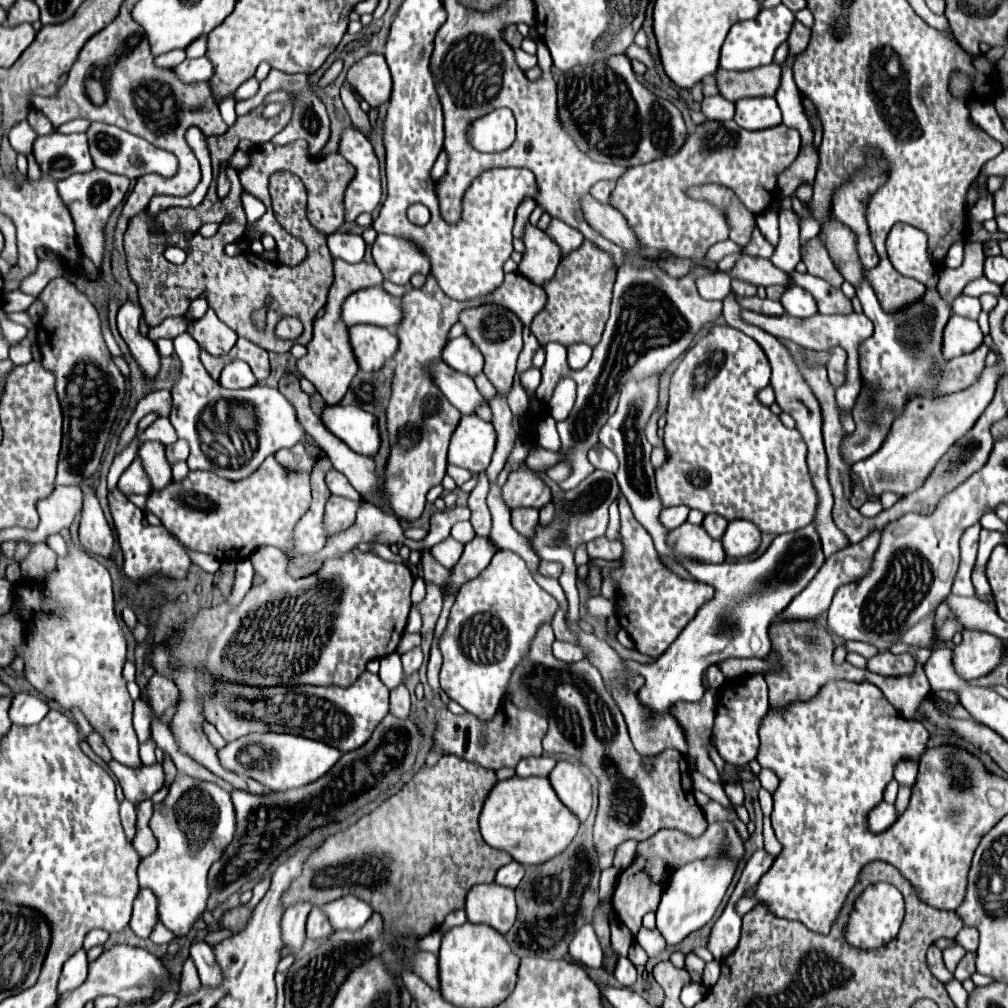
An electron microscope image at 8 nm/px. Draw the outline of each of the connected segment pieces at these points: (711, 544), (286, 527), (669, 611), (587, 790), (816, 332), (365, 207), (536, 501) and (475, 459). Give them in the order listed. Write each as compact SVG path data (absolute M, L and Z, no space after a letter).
M685 522L679 528L671 530L669 538L671 538L669 542L675 546L675 550L681 556L689 556L703 562L715 562L715 564L727 558L721 540L711 540L711 536L703 532L701 524Z
M269 456L255 474L245 480L231 482L219 478L215 472L189 472L183 482L171 482L161 492L151 492L147 500L147 510L157 514L163 526L173 532L187 548L213 554L217 560L241 562L251 556L259 546L277 546L283 552L293 550L293 530L303 514L311 506L311 474L309 472L289 472L281 468L275 456Z
M619 496L619 514L621 514L621 544L623 544L623 556L619 558L621 566L611 568L603 566L601 576L613 578L617 586L617 622L631 640L637 646L637 652L647 654L651 658L661 656L671 642L677 640L677 636L683 632L683 628L695 618L697 610L713 598L715 590L713 586L697 580L685 580L677 576L671 568L667 568L659 554L655 552L653 540L649 532L635 520L631 506L627 504L627 498Z
M559 760L557 766L549 774L549 780L551 780L553 790L559 794L559 800L567 804L567 808L575 812L575 816L583 822L591 812L591 784L583 772L583 764L577 760Z
M741 310L741 316L743 316L745 322L755 324L755 326L763 328L765 332L769 332L773 336L779 336L779 338L789 338L789 340L793 340L799 346L809 348L809 350L825 350L829 346L841 346L851 356L851 364L857 364L857 346L873 334L873 322L865 314L855 314L855 312L845 314L845 316L815 314L811 318L791 318L789 314L763 316L763 314L755 314L751 310Z
M345 130L339 152L355 166L355 178L345 192L347 222L353 222L363 212L373 212L381 200L379 162L371 142L359 130Z
M521 464L519 472L511 472L507 482L503 484L503 498L509 504L509 508L541 508L551 500L551 490L535 472Z
M461 416L459 426L449 444L449 462L467 468L471 474L483 472L495 452L497 432L491 422L479 416Z

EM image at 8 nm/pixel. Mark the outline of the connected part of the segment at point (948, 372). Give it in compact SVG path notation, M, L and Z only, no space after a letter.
M981 344L975 352L949 360L943 370L943 378L941 378L941 384L937 386L937 392L953 394L953 392L961 392L969 388L971 384L975 384L983 372L987 354L989 354L989 346Z

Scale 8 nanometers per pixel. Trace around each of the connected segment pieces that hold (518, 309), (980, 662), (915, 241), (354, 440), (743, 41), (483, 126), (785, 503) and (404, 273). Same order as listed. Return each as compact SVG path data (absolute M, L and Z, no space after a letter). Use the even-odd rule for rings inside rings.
M519 272L505 274L505 282L501 284L501 288L497 288L489 296L491 304L503 306L515 316L519 316L523 326L529 326L533 322L533 316L543 310L543 302L547 302L545 290Z
M963 630L963 642L953 648L953 668L963 680L973 680L995 670L1003 652L1001 638L979 630Z
M897 223L890 230L886 248L888 258L903 274L921 280L925 286L937 284L937 270L927 256L927 236L908 224Z
M327 406L321 414L323 424L335 432L353 452L375 456L381 448L379 422L369 412L355 406Z
M779 4L779 6L773 8L773 10L765 10L765 8L763 8L755 20L737 22L737 24L729 30L729 34L727 34L727 40L725 40L723 50L721 50L719 66L721 66L723 70L743 72L743 70L751 70L751 68L759 68L759 66L771 64L775 50L777 50L779 44L781 44L783 40L787 40L787 36L789 36L791 26L793 26L793 20L795 20L795 14L793 14L787 6Z
M499 108L477 118L469 126L469 138L479 152L499 152L509 148L515 140L515 118L511 110Z
M715 324L685 352L669 386L669 408L665 414L667 426L663 438L667 462L655 468L657 492L663 506L685 504L703 514L721 514L727 520L751 520L761 528L761 532L771 534L793 532L795 528L813 522L819 494L807 468L807 446L799 430L785 428L779 416L757 400L757 392L769 384L769 378L771 366L759 344L727 324ZM689 476L697 476L697 484L691 482Z
M379 234L371 252L383 278L395 284L409 284L413 274L431 270L431 262L419 244L401 236Z

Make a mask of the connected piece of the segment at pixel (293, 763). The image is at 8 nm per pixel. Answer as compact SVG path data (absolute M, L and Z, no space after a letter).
M253 732L241 736L239 740L229 742L223 750L219 750L219 760L227 770L249 776L265 784L269 790L287 790L287 788L305 786L307 782L315 782L325 772L329 772L329 768L339 758L341 752L323 742L309 740L295 734L275 734L275 732L265 732L265 734Z

